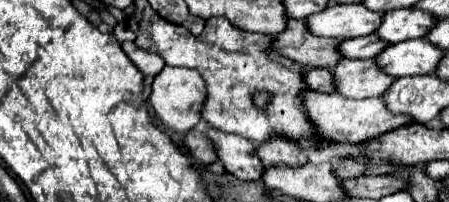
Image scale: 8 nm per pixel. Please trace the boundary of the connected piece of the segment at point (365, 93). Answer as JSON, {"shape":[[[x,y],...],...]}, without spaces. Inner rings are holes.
{"shape":[[[341,58],[333,68],[335,92],[347,98],[371,98],[381,96],[385,88],[395,80],[383,74],[373,60],[349,60]]]}

